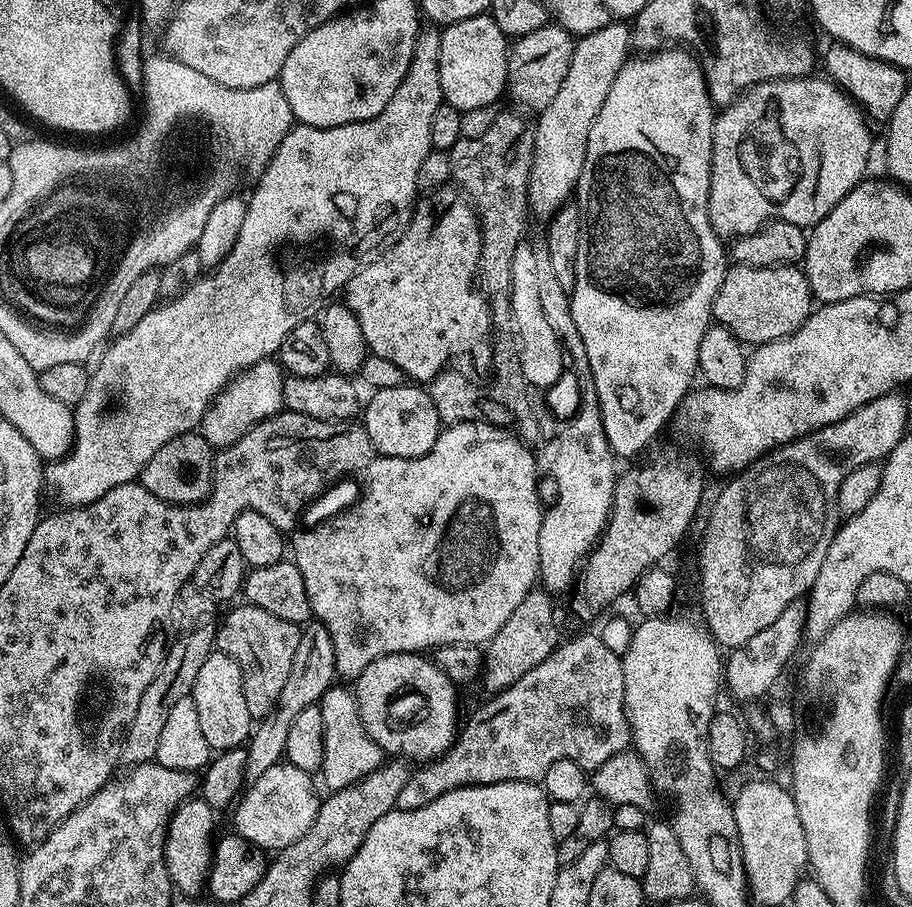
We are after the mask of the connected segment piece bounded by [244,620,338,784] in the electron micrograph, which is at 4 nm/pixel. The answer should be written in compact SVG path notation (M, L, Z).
M317 620L311 621L301 631L290 675L286 678L285 685L282 686L274 710L264 720L257 723L253 735L249 737L245 749L247 754L245 783L249 784L258 780L264 772L283 759L287 732L290 730L291 723L308 706L319 703L322 694L328 688L333 687L337 674L333 639L330 638L329 631L326 630L324 624Z

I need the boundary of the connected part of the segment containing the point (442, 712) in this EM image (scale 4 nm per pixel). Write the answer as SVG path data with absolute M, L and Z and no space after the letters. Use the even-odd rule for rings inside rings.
M395 652L379 656L360 676L355 677L354 691L362 722L366 726L366 734L382 746L382 750L392 758L404 762L429 762L436 760L455 742L458 735L456 724L456 692L457 685L452 683L442 670L427 655L415 652Z

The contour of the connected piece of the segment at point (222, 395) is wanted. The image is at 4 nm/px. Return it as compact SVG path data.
M269 358L241 372L217 394L216 401L208 407L202 425L202 434L213 449L230 447L254 425L261 424L263 420L268 420L284 408L284 377L285 373L279 363Z

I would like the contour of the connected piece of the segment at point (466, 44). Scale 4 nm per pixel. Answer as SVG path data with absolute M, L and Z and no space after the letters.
M491 14L466 18L447 25L440 33L440 77L444 103L454 106L461 114L488 108L508 86L509 37L498 30Z

